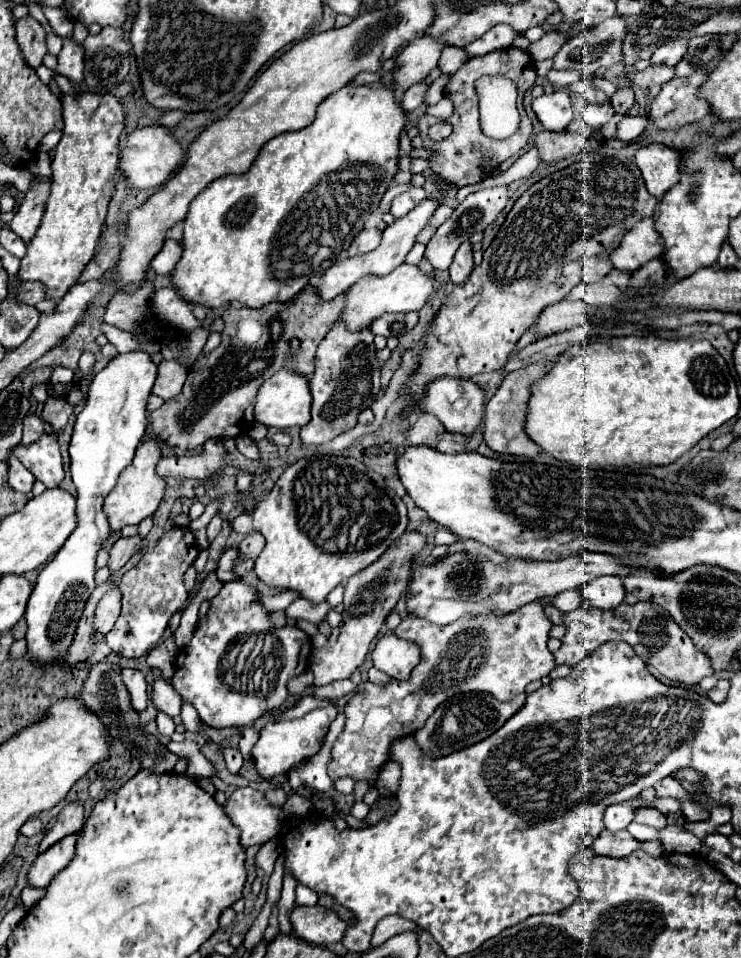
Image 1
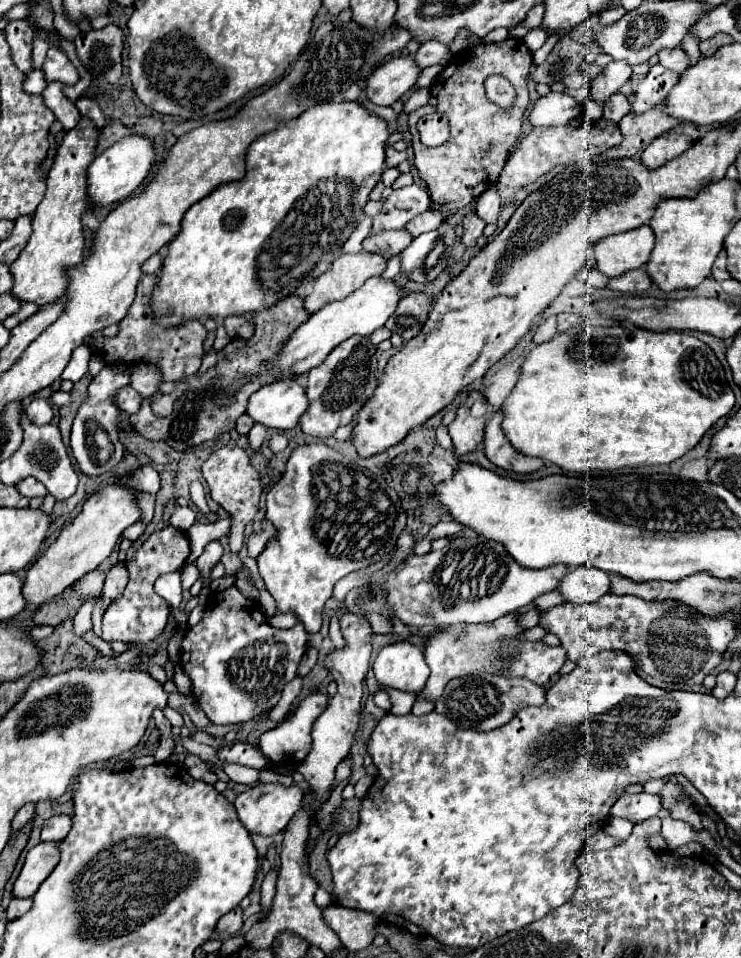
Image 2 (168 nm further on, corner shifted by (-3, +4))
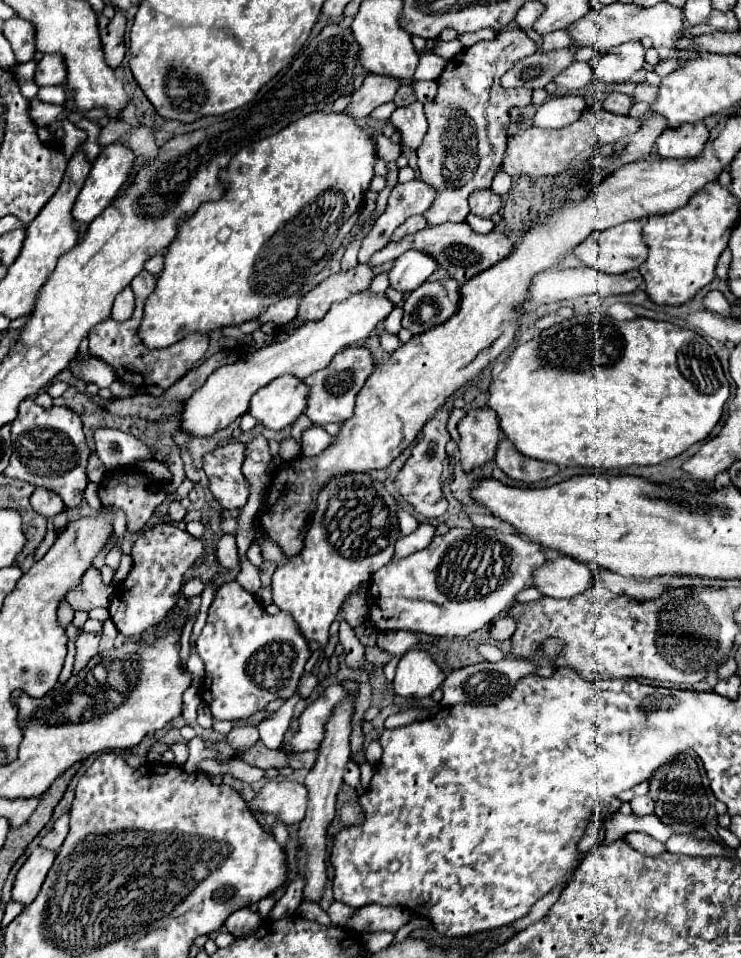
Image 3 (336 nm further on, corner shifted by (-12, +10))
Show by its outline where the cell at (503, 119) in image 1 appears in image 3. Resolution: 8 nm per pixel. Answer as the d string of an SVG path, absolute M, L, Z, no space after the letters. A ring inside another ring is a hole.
M561 48L561 50L537 50L535 54L523 58L513 66L509 72L501 76L503 88L543 88L547 82L553 80L559 72L563 72L573 62L573 48Z

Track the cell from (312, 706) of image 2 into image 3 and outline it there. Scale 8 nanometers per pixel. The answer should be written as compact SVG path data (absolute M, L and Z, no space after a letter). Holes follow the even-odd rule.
M341 684L329 686L313 704L303 710L303 714L299 716L299 732L293 734L289 730L285 742L291 744L295 752L317 750L325 738L325 724L333 716L337 704L347 698L347 694L349 690L345 690Z

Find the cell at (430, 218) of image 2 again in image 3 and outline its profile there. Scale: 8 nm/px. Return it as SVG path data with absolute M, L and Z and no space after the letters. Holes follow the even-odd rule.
M413 216L413 218L407 218L407 220L405 220L405 224L401 224L401 226L393 232L391 242L399 242L403 236L413 234L413 232L419 232L419 230L423 230L423 228L425 228L425 218L423 218L423 216Z

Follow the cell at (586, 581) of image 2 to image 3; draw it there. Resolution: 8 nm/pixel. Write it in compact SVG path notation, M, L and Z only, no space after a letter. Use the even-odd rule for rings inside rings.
M559 556L533 570L533 588L549 598L573 598L593 584L593 570L595 566L577 562L571 556Z

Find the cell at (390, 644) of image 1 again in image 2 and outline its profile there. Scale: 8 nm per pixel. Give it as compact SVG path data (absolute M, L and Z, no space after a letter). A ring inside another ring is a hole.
M408 640L384 646L372 668L380 684L406 692L418 692L430 676L422 650Z

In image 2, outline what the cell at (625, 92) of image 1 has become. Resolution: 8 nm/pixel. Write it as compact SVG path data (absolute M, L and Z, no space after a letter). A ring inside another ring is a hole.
M616 94L612 96L612 100L608 100L608 104L604 104L604 120L618 124L626 114L630 112L630 102L624 94Z

